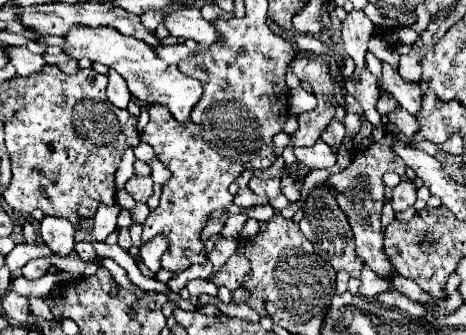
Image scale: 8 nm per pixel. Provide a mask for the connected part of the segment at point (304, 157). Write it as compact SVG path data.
M318 140L314 146L308 146L308 148L296 146L294 154L296 154L298 162L308 166L310 170L314 170L314 168L332 168L336 164L336 152L330 146L326 146L322 140Z

